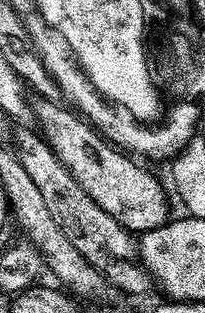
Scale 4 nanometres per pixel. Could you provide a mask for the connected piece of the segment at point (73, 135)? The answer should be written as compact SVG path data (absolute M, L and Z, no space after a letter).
M39 100L37 104L36 117L42 125L40 126L42 134L50 145L50 149L64 163L66 169L84 187L84 191L87 191L89 197L97 203L102 211L107 211L108 215L111 215L121 226L134 235L145 235L169 222L170 205L166 191L150 172L128 158L131 156L116 148L103 134L98 133L93 126L78 117L73 110L53 101Z

